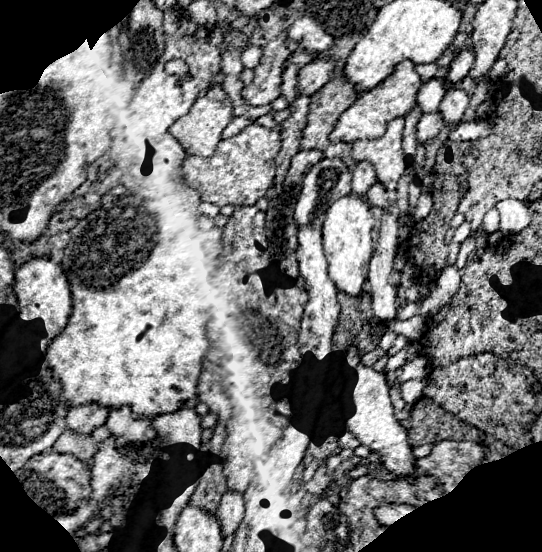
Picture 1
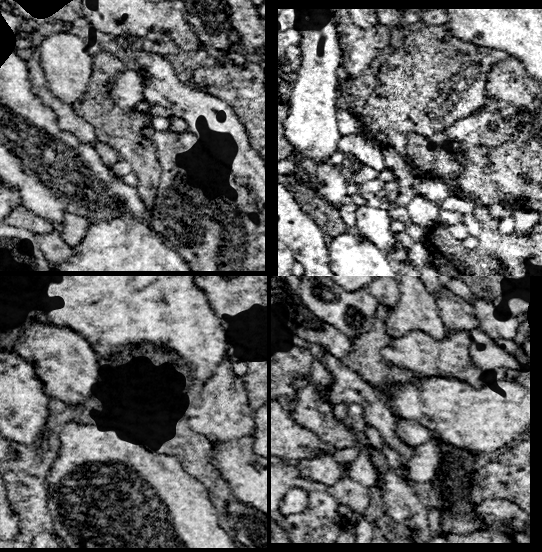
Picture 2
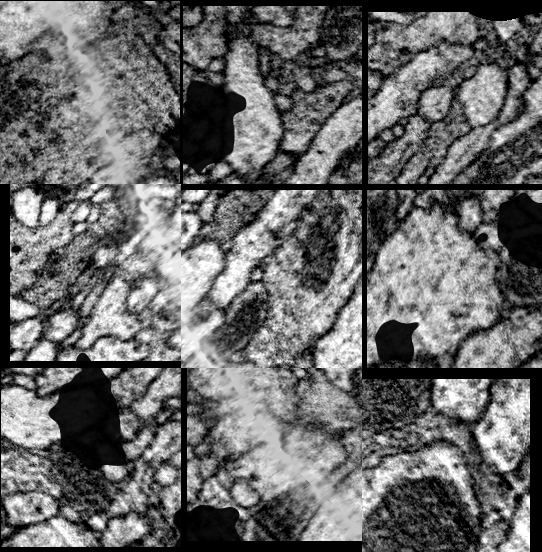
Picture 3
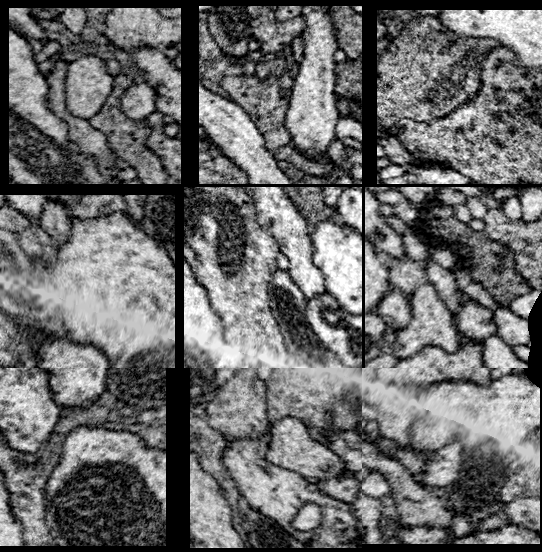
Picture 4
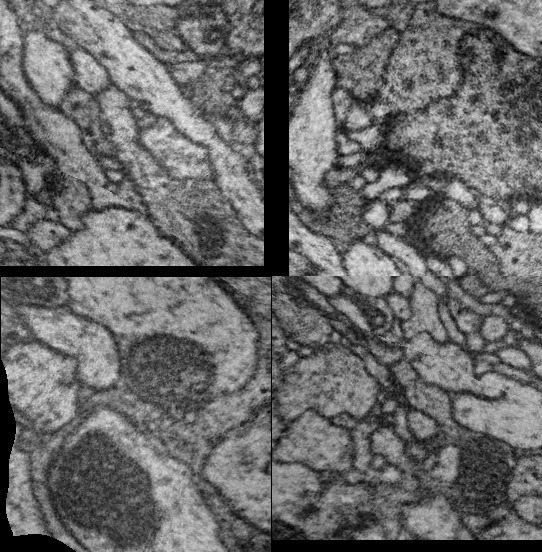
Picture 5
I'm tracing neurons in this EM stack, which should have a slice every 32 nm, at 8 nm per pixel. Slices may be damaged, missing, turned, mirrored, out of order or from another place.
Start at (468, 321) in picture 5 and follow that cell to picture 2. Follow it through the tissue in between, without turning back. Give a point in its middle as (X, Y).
(458, 314)

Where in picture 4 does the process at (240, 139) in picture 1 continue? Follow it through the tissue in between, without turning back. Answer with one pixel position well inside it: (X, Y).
(308, 394)

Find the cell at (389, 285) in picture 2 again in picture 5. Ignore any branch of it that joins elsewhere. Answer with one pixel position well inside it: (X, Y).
(400, 306)

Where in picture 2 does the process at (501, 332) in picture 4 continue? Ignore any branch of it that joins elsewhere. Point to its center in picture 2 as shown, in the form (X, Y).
(497, 326)

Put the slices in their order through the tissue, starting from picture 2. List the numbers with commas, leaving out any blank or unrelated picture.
2, 4, 3, 1, 5

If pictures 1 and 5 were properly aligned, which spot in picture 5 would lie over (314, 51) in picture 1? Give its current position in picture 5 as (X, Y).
(442, 447)

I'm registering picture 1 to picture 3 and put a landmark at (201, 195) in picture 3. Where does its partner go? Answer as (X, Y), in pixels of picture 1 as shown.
(384, 338)

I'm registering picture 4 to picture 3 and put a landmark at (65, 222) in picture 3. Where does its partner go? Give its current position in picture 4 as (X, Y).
(495, 220)

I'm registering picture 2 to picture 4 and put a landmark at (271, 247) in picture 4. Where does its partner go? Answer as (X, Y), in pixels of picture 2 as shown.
(287, 259)

